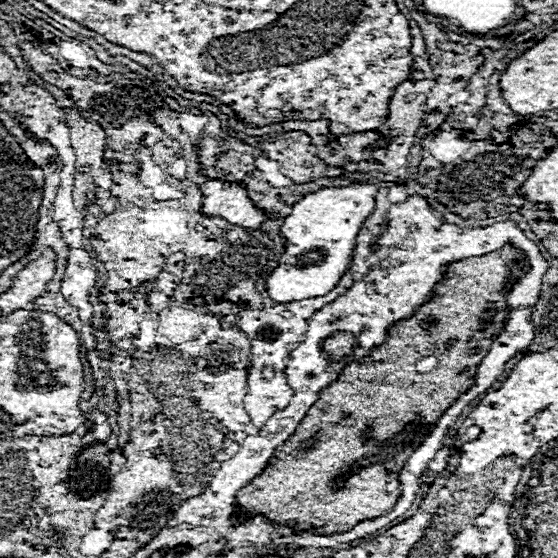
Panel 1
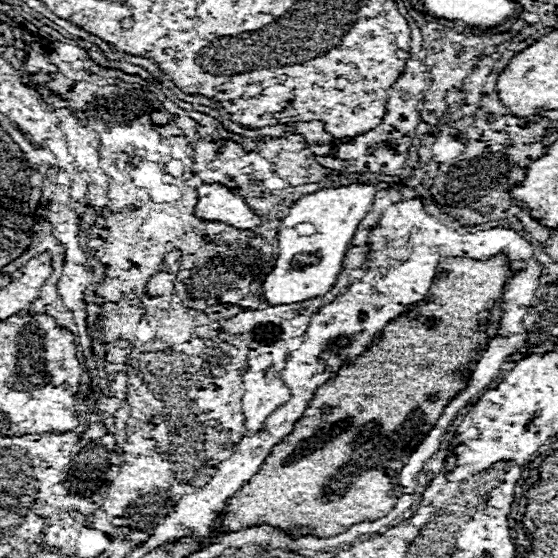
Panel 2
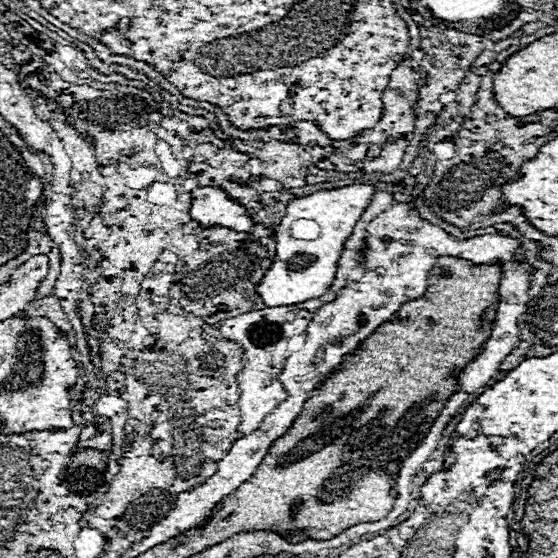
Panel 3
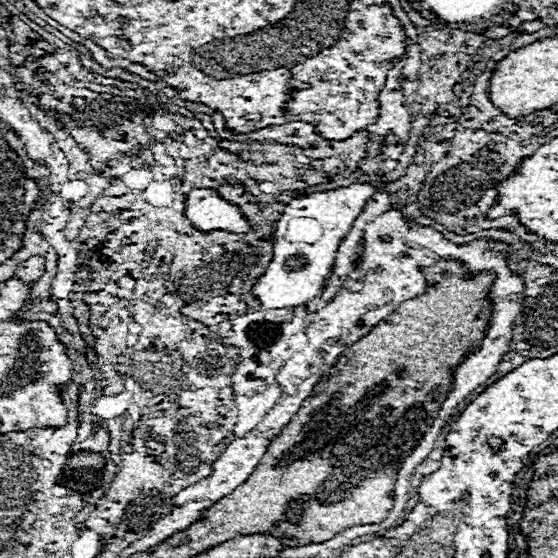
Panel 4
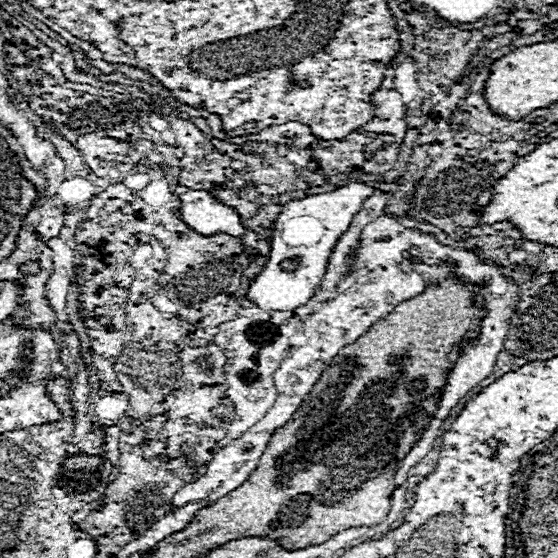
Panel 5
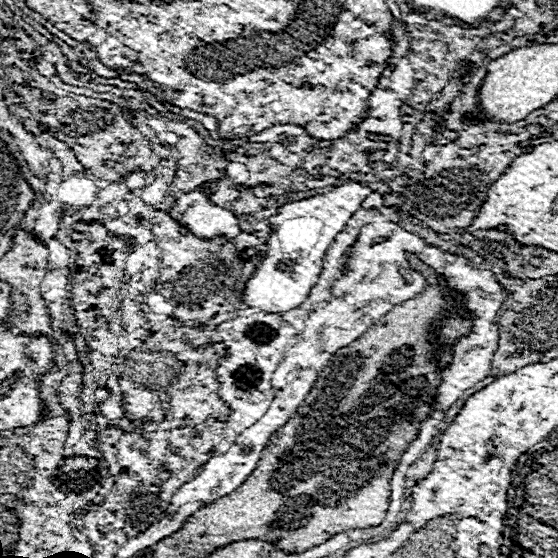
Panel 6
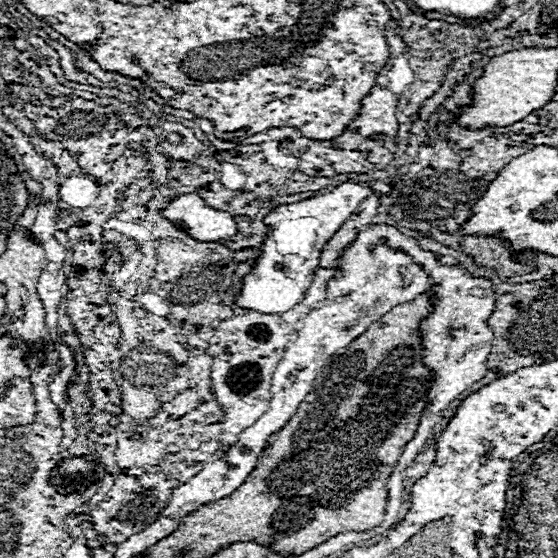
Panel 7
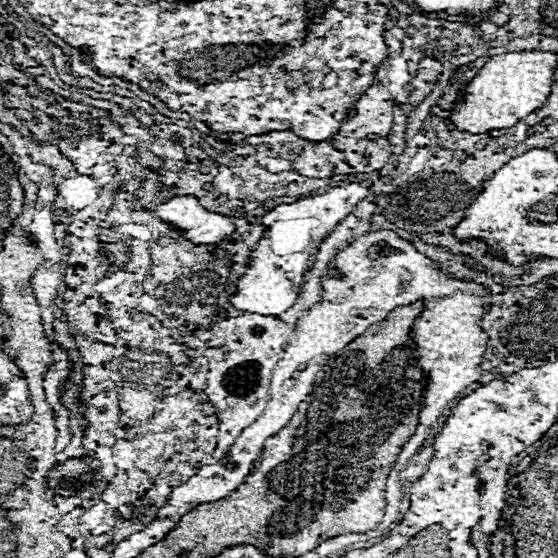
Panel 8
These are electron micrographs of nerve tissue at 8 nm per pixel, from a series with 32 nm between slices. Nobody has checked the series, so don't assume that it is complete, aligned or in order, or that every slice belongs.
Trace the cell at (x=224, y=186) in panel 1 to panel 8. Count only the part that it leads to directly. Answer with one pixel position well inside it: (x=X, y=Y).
(x=186, y=214)

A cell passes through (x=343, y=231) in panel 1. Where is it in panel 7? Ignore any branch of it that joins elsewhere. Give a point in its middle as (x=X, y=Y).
(x=298, y=232)

